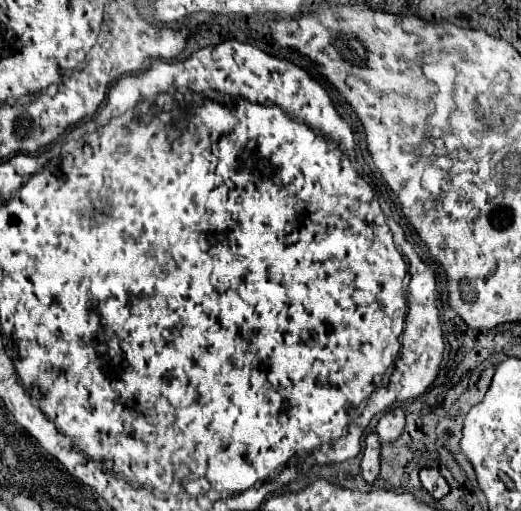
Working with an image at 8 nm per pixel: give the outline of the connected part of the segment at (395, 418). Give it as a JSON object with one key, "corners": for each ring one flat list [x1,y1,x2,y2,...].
{"corners":[[398,407,398,409,392,409,388,411,376,425,376,433,380,435,380,443,390,443,390,441,396,441,404,431,404,411]]}

